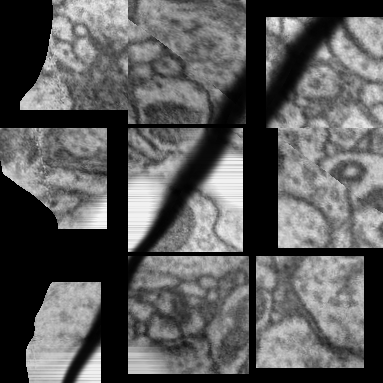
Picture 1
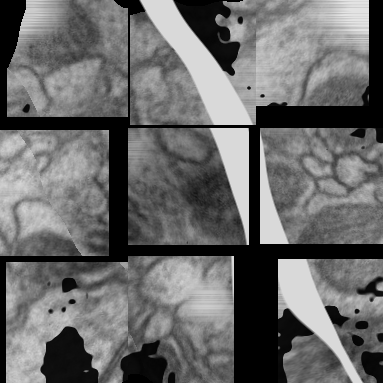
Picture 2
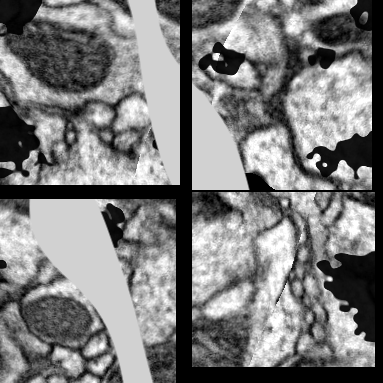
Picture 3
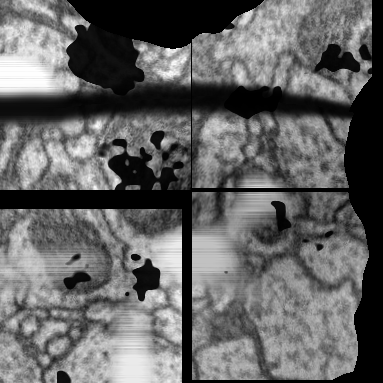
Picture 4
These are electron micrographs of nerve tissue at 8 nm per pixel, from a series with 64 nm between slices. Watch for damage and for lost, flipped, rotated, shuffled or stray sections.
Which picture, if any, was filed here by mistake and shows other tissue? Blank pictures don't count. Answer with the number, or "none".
none

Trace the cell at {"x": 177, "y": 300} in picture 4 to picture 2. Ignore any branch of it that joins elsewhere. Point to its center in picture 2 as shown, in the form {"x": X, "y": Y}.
{"x": 161, "y": 323}

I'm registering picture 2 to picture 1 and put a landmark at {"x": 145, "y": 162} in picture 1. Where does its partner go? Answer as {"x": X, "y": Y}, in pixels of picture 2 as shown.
{"x": 379, "y": 161}

